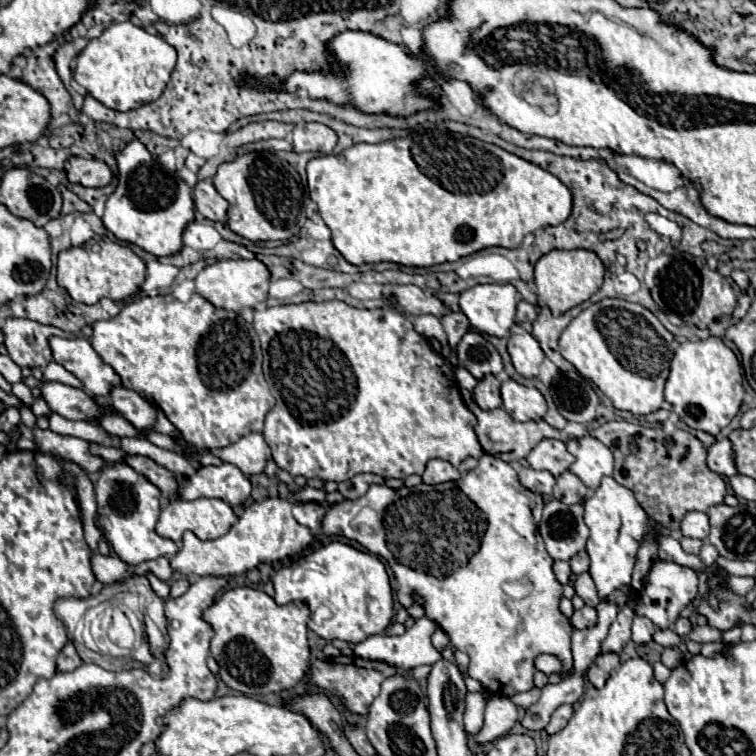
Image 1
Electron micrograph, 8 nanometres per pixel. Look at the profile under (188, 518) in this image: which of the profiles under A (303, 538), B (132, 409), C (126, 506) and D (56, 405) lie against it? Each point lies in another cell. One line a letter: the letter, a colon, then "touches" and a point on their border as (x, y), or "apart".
A: touches (206, 539)
B: apart
C: touches (161, 535)
D: apart

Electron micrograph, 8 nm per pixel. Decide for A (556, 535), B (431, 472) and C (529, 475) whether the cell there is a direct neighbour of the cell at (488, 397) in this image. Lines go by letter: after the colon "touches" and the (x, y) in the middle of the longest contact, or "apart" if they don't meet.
A: apart
B: apart
C: apart

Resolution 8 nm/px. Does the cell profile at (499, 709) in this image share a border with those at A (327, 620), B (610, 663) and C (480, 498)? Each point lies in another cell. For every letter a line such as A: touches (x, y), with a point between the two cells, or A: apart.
A: apart
B: apart
C: touches (499, 695)

